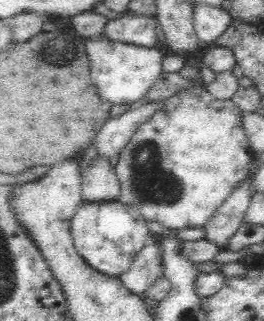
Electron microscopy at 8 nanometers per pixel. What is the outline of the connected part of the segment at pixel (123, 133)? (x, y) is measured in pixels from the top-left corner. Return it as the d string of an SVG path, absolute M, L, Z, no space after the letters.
M163 101L142 104L119 117L109 119L94 136L97 157L114 161L130 143L137 127L161 109L161 105Z

